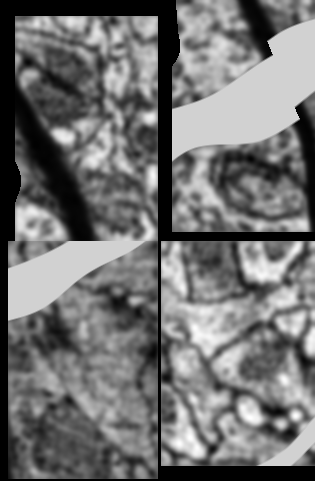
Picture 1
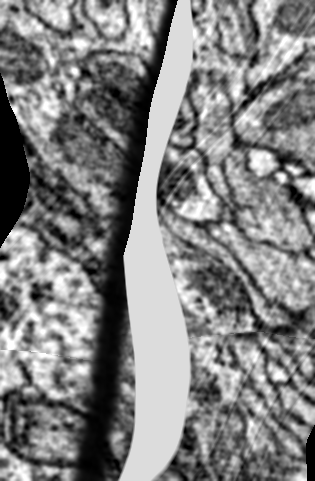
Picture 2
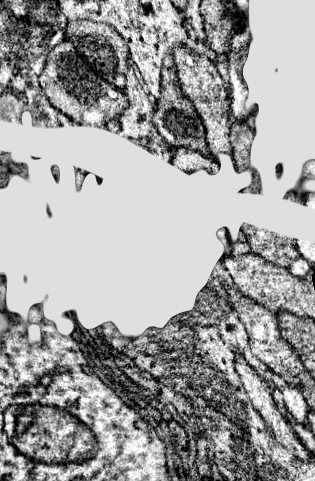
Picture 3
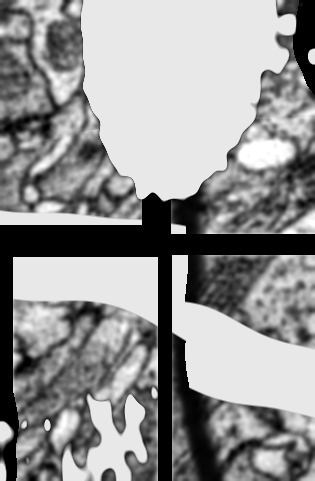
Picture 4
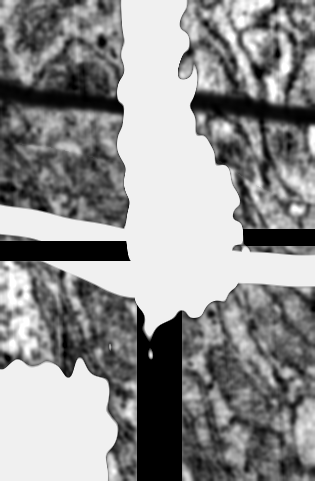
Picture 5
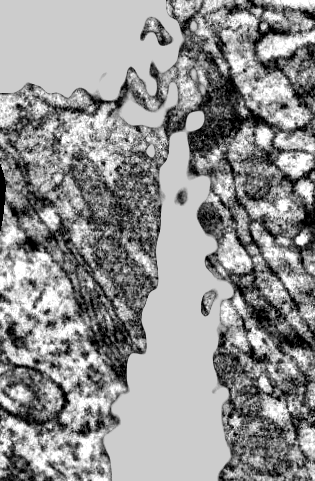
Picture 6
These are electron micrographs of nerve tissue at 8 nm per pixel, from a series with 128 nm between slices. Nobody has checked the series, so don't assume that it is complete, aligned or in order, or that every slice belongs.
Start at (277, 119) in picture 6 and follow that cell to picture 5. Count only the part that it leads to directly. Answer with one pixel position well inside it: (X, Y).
(254, 1)

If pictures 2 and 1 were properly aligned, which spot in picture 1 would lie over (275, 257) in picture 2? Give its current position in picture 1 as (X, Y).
(106, 295)

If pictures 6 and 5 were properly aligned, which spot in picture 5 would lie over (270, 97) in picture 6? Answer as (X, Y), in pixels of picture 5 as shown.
(296, 88)

